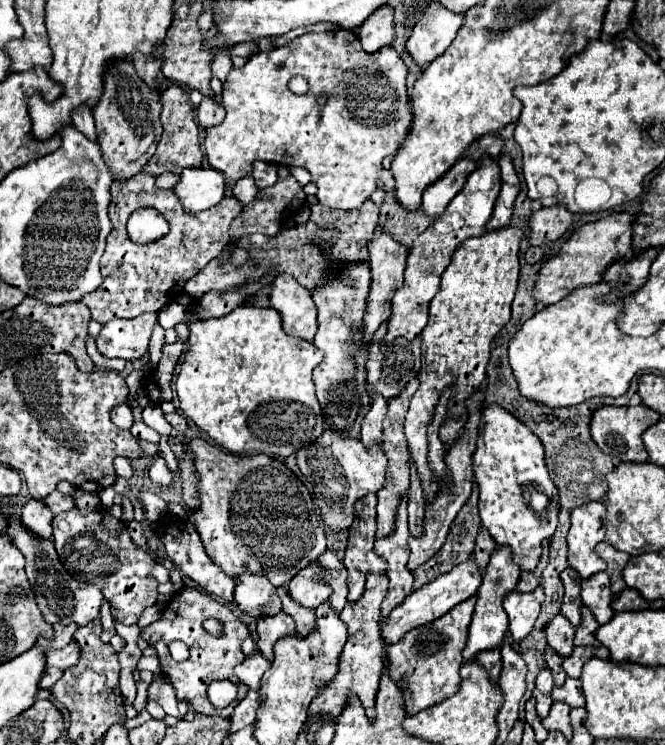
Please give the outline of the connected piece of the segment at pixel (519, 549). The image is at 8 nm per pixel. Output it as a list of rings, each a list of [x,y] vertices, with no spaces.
[[[492,404],[482,412],[482,432],[478,436],[478,446],[474,452],[474,478],[480,490],[482,526],[490,532],[490,536],[498,546],[512,548],[512,560],[520,566],[520,570],[532,572],[540,560],[542,542],[550,540],[558,526],[558,510],[560,510],[558,488],[550,480],[546,462],[544,462],[544,446],[538,440],[538,436],[534,436],[530,428],[518,422],[502,406]]]

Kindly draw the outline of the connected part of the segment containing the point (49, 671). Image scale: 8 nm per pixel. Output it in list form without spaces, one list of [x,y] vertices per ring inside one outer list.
[[[70,642],[66,648],[54,650],[54,648],[46,648],[46,672],[42,676],[42,684],[40,688],[50,690],[60,678],[62,672],[70,666],[74,666],[78,662],[80,654],[78,654],[78,644]]]

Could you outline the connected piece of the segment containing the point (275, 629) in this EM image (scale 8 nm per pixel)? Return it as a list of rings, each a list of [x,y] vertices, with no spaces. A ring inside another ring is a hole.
[[[280,612],[278,616],[272,618],[262,618],[258,620],[258,640],[256,646],[262,652],[262,656],[266,656],[266,660],[272,662],[274,658],[274,644],[280,640],[280,636],[294,636],[296,634],[296,626],[294,620],[290,620],[288,614]]]

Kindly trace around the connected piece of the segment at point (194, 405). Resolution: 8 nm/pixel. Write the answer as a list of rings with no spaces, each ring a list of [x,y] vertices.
[[[170,303],[158,313],[158,322],[165,329],[179,322],[190,323],[188,350],[184,354],[176,392],[180,410],[196,422],[218,446],[232,454],[268,454],[272,458],[286,458],[298,448],[310,446],[324,432],[324,416],[318,404],[312,372],[324,360],[324,352],[314,344],[288,336],[282,330],[280,316],[274,308],[256,308],[242,304],[222,318],[194,320],[182,305]]]

